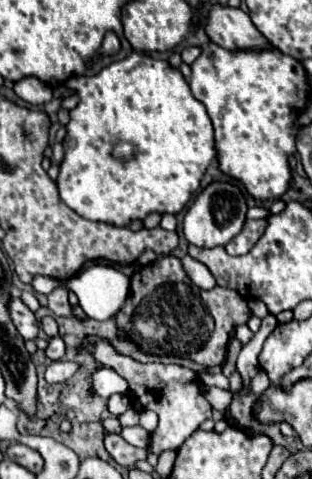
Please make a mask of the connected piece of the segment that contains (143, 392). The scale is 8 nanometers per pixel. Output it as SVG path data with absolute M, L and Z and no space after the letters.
M88 340L92 342L92 352L94 356L108 368L116 370L120 376L124 376L130 384L130 398L138 410L154 410L160 418L156 430L150 434L150 448L138 450L138 460L146 458L146 452L154 452L156 456L162 454L164 450L178 450L188 436L192 436L198 426L212 418L212 406L204 398L200 382L194 374L194 370L176 366L176 364L138 364L136 360L122 356L114 352L114 348L106 340Z

